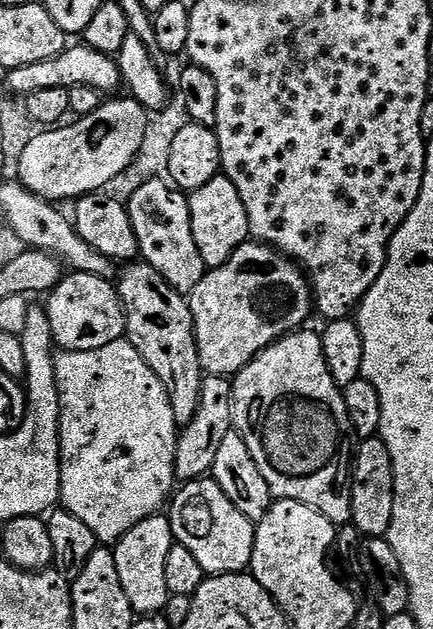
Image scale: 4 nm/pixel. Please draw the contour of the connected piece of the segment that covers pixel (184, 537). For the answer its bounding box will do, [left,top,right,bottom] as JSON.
[170,478,255,576]

